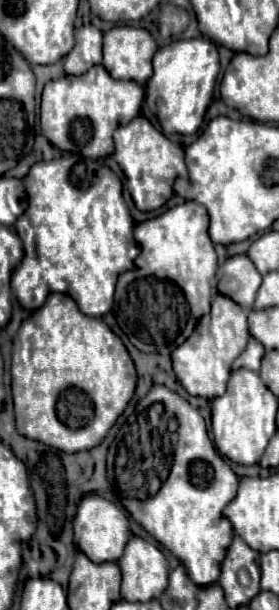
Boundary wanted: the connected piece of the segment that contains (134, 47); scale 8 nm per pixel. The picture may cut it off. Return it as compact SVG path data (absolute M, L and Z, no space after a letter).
M116 26L104 34L104 68L114 80L136 80L146 84L152 76L156 42L148 30Z

